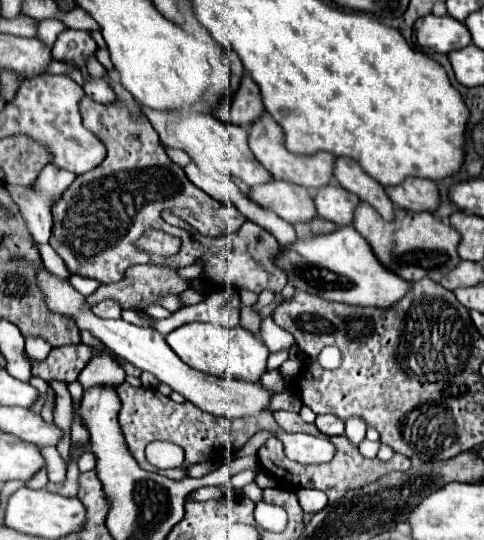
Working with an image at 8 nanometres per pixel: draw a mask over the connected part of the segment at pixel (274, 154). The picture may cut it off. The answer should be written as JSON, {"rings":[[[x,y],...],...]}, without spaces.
{"rings":[[[265,112],[255,122],[247,126],[249,132],[249,148],[255,154],[255,158],[265,166],[267,172],[273,174],[273,178],[283,178],[287,182],[305,186],[309,190],[315,190],[327,182],[331,182],[331,170],[335,156],[329,152],[317,152],[317,154],[293,154],[283,146],[283,130],[279,130],[279,124]]]}

